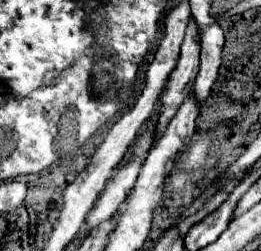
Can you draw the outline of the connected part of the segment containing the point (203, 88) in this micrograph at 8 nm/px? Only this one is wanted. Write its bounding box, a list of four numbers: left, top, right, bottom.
[192,24,224,106]

